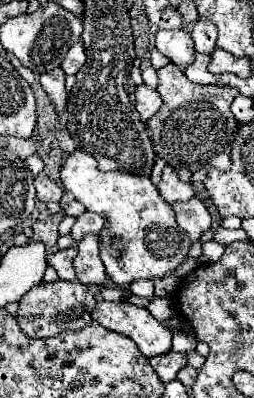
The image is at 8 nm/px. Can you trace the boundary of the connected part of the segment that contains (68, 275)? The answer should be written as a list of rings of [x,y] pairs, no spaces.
[[[63,249],[63,251],[57,251],[57,253],[47,257],[47,261],[57,269],[59,279],[63,279],[63,281],[73,281],[75,279],[75,269],[73,269],[75,255],[77,255],[75,249]]]

